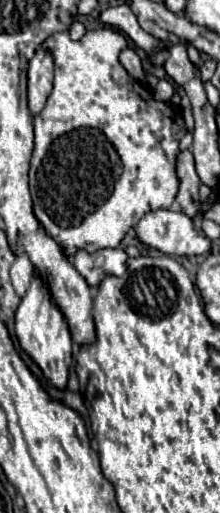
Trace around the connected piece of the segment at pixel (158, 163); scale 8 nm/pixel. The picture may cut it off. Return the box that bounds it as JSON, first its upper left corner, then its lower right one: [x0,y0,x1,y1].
[30,27,188,257]

